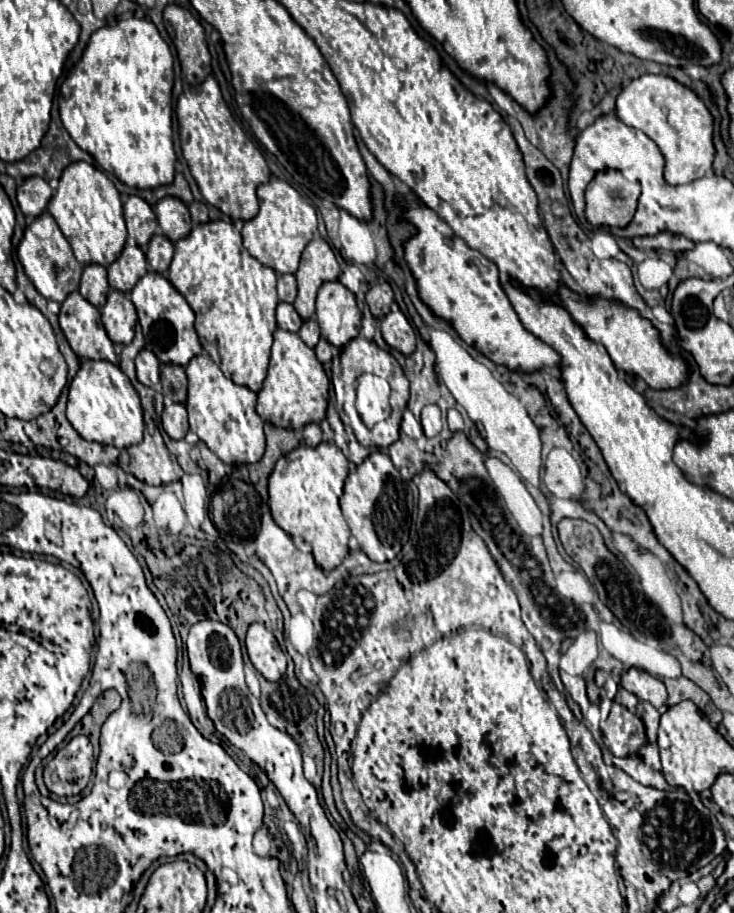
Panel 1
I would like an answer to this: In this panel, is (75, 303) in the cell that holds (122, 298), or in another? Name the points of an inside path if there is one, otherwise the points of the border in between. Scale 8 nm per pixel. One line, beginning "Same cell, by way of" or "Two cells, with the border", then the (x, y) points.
Two cells, with the border (99, 308), (102, 325), (104, 325), (104, 329), (106, 330), (108, 337), (110, 337), (110, 339), (115, 344)

